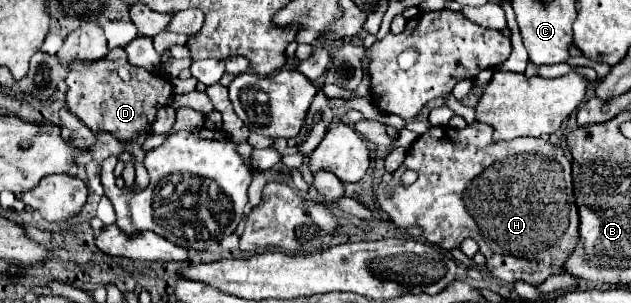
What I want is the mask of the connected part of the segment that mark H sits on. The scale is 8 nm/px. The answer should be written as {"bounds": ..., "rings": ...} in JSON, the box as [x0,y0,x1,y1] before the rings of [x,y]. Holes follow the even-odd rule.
{"bounds":[376,122,578,284],"rings":[[[480,122],[468,124],[464,130],[450,126],[430,128],[408,148],[406,160],[392,176],[388,186],[378,186],[376,202],[398,228],[418,226],[428,244],[438,244],[444,250],[458,248],[468,236],[474,238],[486,256],[488,270],[504,282],[514,284],[524,280],[528,284],[540,284],[548,276],[560,274],[562,264],[578,242],[578,208],[574,204],[570,160],[562,148],[552,146],[548,140],[514,138],[510,142],[494,142],[492,128]],[[404,170],[418,174],[412,186],[400,186]],[[384,192],[392,192],[392,198],[386,198]]]}

